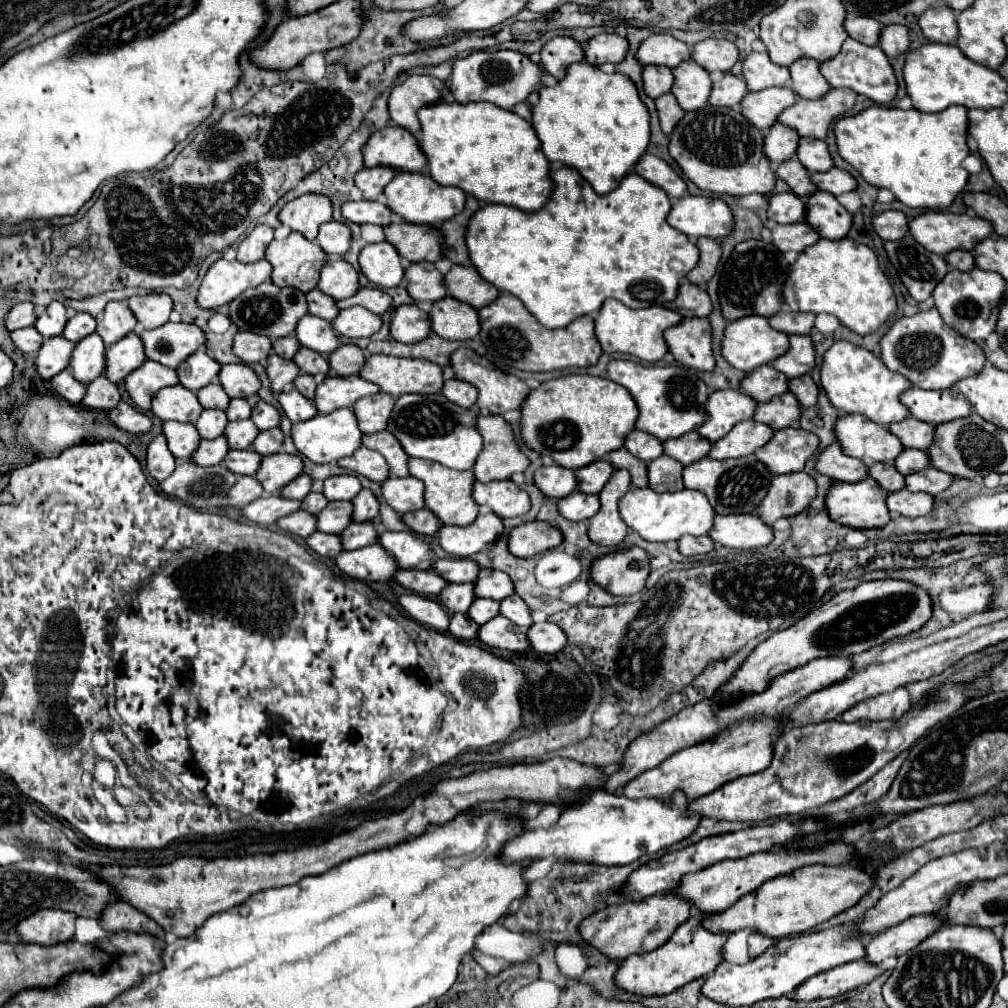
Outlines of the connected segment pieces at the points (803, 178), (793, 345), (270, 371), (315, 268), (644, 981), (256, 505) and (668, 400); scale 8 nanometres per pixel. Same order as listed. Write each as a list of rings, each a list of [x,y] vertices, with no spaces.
[[[786,160],[776,168],[776,176],[782,178],[790,190],[800,196],[800,198],[808,198],[812,192],[816,192],[816,186],[810,182],[808,172],[798,164],[798,160]]]
[[[790,336],[790,350],[778,356],[772,366],[782,372],[786,378],[796,378],[810,374],[814,368],[814,344],[810,336]]]
[[[270,354],[268,364],[266,364],[266,374],[270,378],[270,390],[282,392],[286,386],[290,386],[294,382],[294,378],[300,374],[298,366],[294,366],[292,360],[284,360],[276,354]]]
[[[292,232],[284,240],[272,240],[264,258],[272,264],[270,278],[278,288],[292,286],[302,292],[310,292],[318,284],[326,254],[316,242]]]
[[[700,912],[690,916],[674,934],[670,940],[662,946],[658,946],[652,952],[646,954],[634,954],[626,958],[616,972],[616,986],[632,992],[632,994],[642,994],[642,996],[660,996],[660,994],[670,994],[676,988],[684,986],[686,982],[692,982],[700,976],[706,976],[708,972],[714,972],[716,966],[724,960],[722,958],[722,946],[726,944],[730,934],[712,934],[702,926],[702,922],[708,918],[708,914]]]
[[[262,496],[242,508],[242,516],[258,526],[272,526],[278,518],[300,510],[298,500],[286,500],[282,496]]]
[[[614,360],[608,364],[608,378],[624,386],[638,406],[638,418],[634,428],[656,436],[658,440],[678,438],[706,420],[704,404],[708,400],[706,384],[694,370],[684,366],[642,366],[630,360]]]

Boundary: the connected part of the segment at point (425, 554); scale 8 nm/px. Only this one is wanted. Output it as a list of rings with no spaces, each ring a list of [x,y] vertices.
[[[382,532],[378,544],[394,556],[402,570],[432,570],[432,550],[412,532]]]

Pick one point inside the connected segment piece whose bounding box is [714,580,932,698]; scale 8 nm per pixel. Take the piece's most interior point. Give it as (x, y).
(854, 621)

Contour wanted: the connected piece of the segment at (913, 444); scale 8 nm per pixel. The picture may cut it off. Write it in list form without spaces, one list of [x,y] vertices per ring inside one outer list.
[[[912,416],[904,418],[902,422],[894,422],[888,426],[890,432],[902,442],[904,448],[918,448],[926,450],[934,438],[934,426]]]

